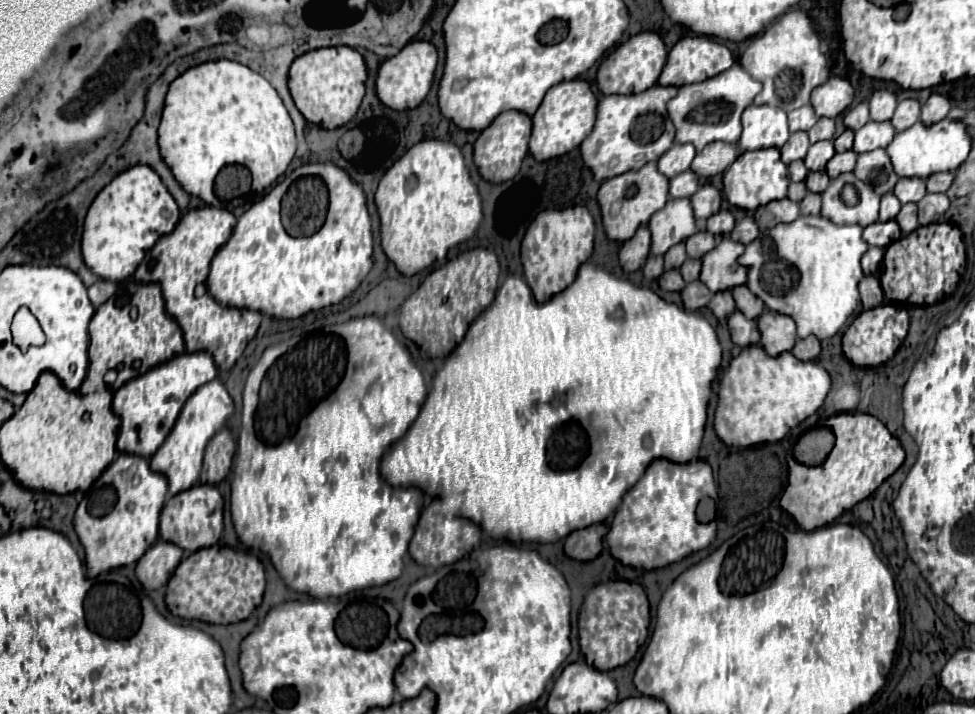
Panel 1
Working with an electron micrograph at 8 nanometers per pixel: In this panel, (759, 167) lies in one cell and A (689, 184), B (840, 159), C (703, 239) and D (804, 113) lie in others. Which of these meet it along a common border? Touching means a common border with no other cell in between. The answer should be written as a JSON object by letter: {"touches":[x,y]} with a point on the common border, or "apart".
{"A":"apart","B":"apart","C":"apart","D":"apart"}

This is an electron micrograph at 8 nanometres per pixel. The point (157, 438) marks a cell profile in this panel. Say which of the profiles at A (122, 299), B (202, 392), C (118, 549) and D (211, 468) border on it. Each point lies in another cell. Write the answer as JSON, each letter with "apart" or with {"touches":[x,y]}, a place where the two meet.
{"A":{"touches":[148,371]},"B":{"touches":[179,414]},"C":{"touches":[134,454]},"D":"apart"}

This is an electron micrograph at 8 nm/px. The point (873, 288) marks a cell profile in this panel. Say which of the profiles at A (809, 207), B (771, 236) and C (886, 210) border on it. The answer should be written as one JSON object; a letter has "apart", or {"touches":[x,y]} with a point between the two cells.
{"A":"apart","B":{"touches":[858,289]},"C":"apart"}

